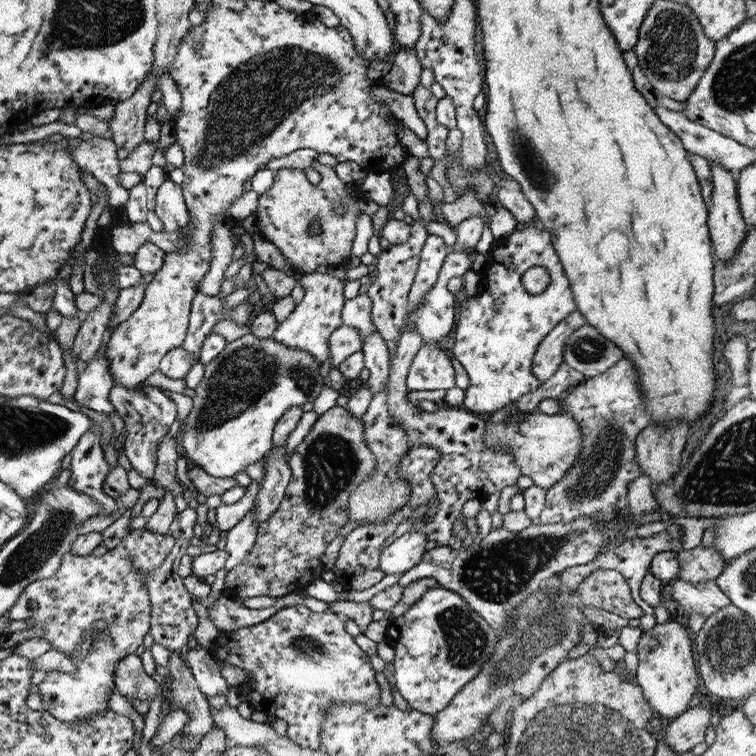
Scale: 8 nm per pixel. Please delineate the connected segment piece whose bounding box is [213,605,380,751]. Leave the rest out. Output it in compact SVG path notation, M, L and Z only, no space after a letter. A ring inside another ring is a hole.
M306 605L284 607L264 622L237 628L218 638L213 654L218 662L247 672L246 682L241 685L242 697L256 715L284 719L288 723L286 736L292 742L318 751L321 750L321 722L330 707L338 703L364 703L375 707L380 703L380 687L369 654L356 644L355 637L344 629L344 623L332 611L311 611Z

